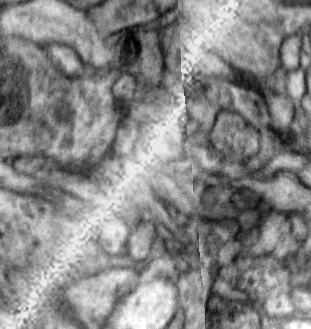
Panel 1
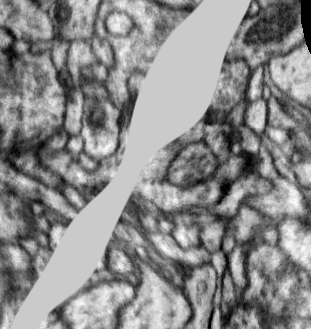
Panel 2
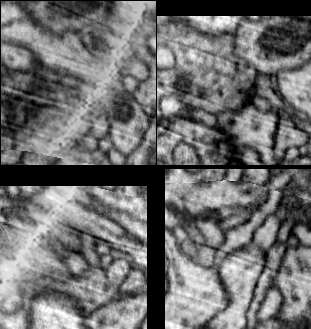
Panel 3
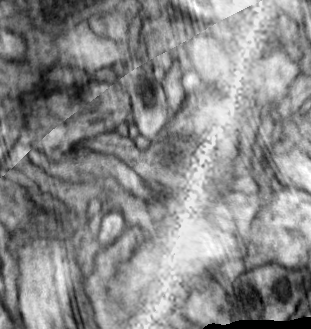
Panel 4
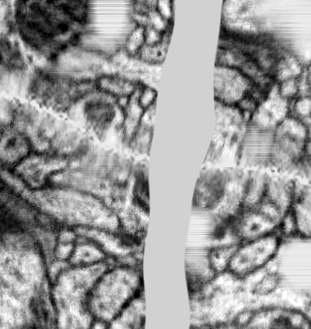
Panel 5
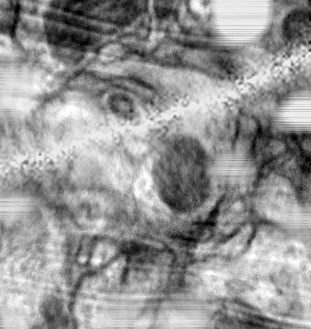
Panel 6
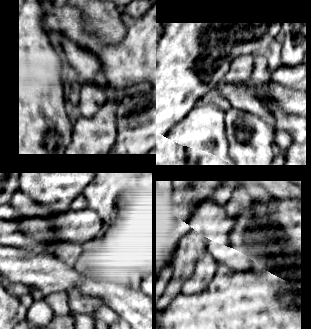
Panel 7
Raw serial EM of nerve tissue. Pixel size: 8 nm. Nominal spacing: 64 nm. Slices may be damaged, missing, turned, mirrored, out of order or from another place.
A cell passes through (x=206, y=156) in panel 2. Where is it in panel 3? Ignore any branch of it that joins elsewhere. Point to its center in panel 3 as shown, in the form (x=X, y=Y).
(x=185, y=157)

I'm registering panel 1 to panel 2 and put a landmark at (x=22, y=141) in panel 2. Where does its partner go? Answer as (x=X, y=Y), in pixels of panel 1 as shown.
(x=72, y=169)

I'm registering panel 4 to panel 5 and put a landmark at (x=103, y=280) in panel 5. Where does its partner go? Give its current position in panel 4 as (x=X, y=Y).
(x=136, y=258)

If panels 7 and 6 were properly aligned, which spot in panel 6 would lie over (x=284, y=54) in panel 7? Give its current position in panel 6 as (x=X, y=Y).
(x=152, y=39)

